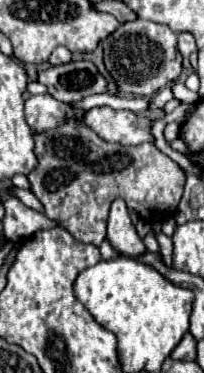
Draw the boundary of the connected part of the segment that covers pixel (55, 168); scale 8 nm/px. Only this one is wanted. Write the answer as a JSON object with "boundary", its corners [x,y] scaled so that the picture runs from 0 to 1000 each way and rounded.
{"boundary":[[[319,322],[319,332],[162,365],[191,440],[132,466],[142,509],[221,552],[221,579],[279,590],[279,601],[368,643],[495,660],[515,643],[534,558],[574,531],[603,531],[623,558],[662,563],[721,595],[858,579],[917,466],[868,434],[770,402],[760,386],[554,386],[475,365],[397,322]]]}

